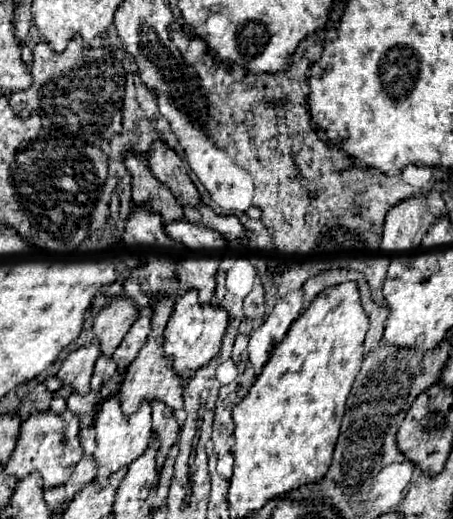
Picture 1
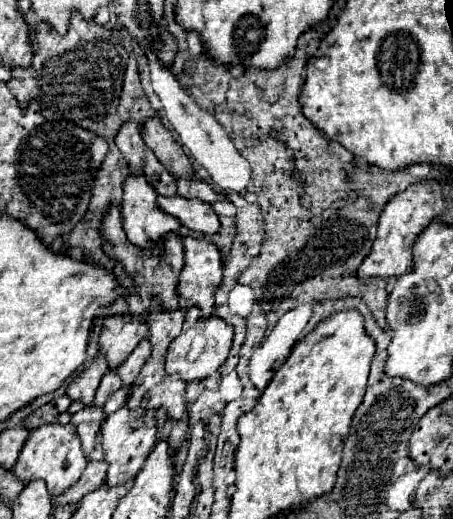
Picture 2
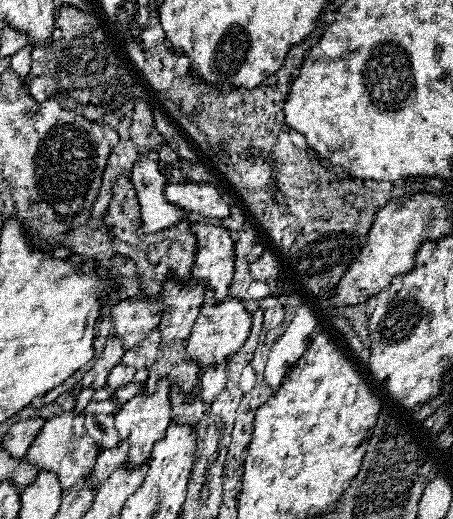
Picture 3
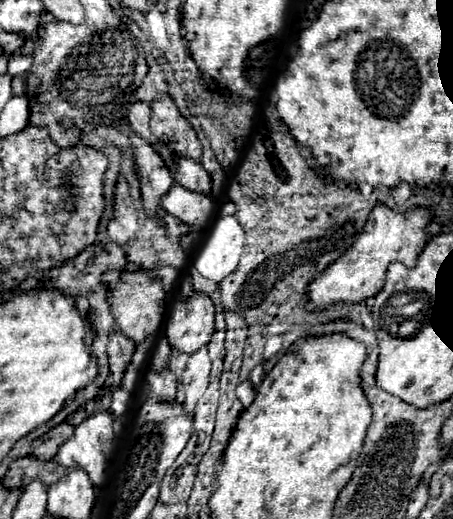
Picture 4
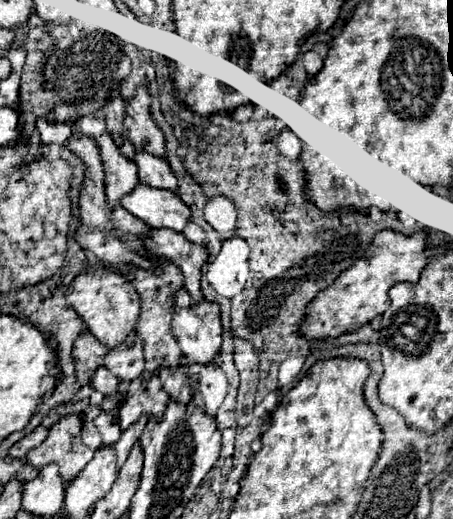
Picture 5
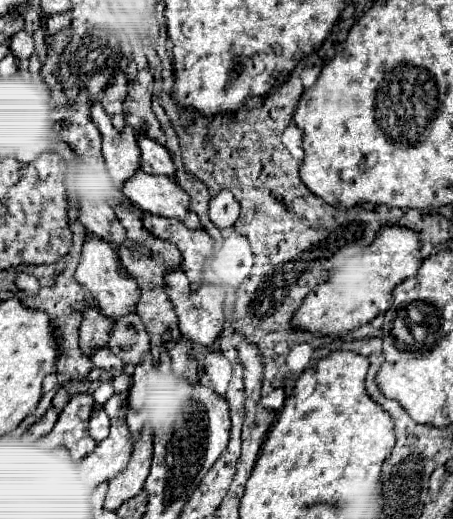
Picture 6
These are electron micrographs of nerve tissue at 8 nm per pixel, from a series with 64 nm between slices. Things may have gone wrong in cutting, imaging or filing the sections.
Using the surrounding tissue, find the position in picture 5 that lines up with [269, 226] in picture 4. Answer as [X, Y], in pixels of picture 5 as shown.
[272, 242]

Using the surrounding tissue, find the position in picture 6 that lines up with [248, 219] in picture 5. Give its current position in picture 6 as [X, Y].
[254, 207]

